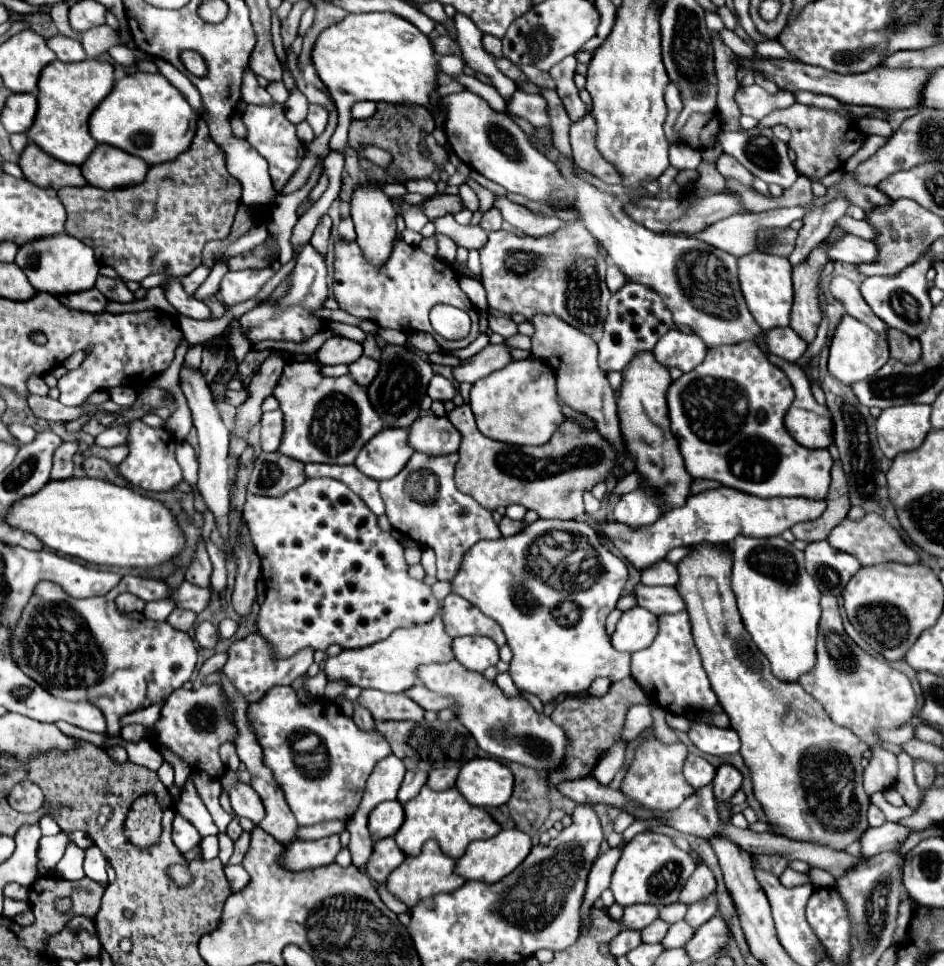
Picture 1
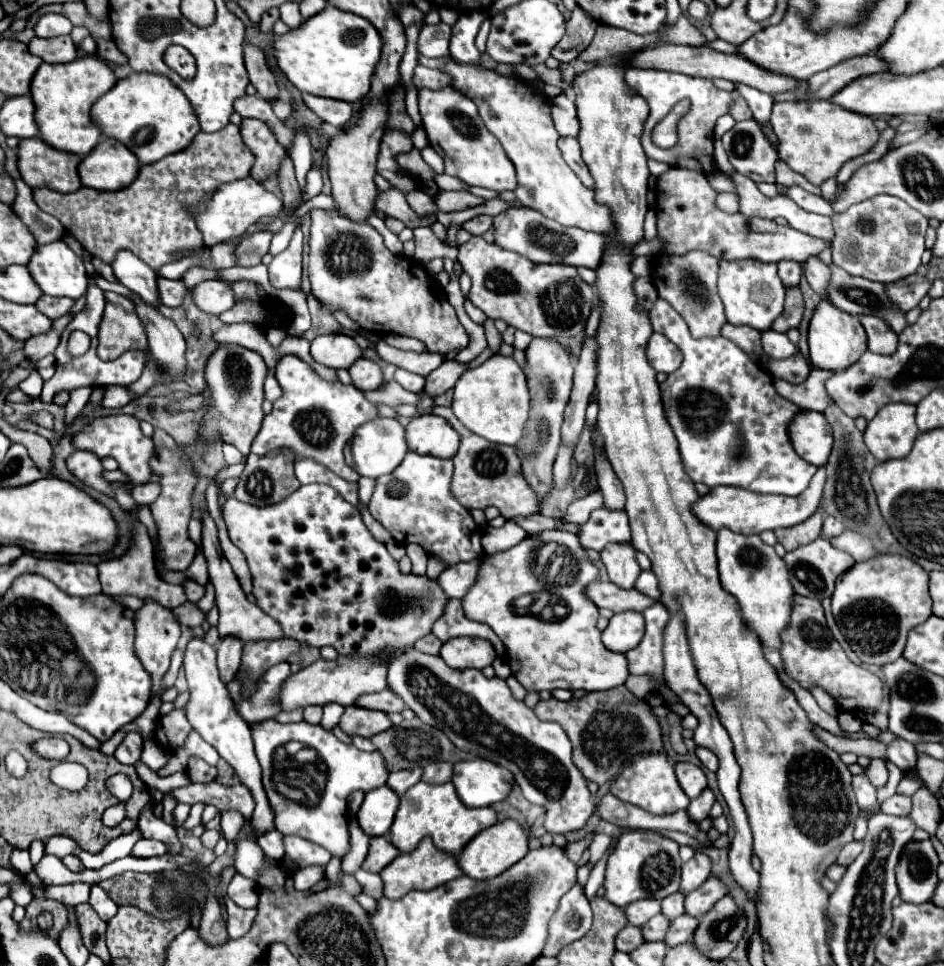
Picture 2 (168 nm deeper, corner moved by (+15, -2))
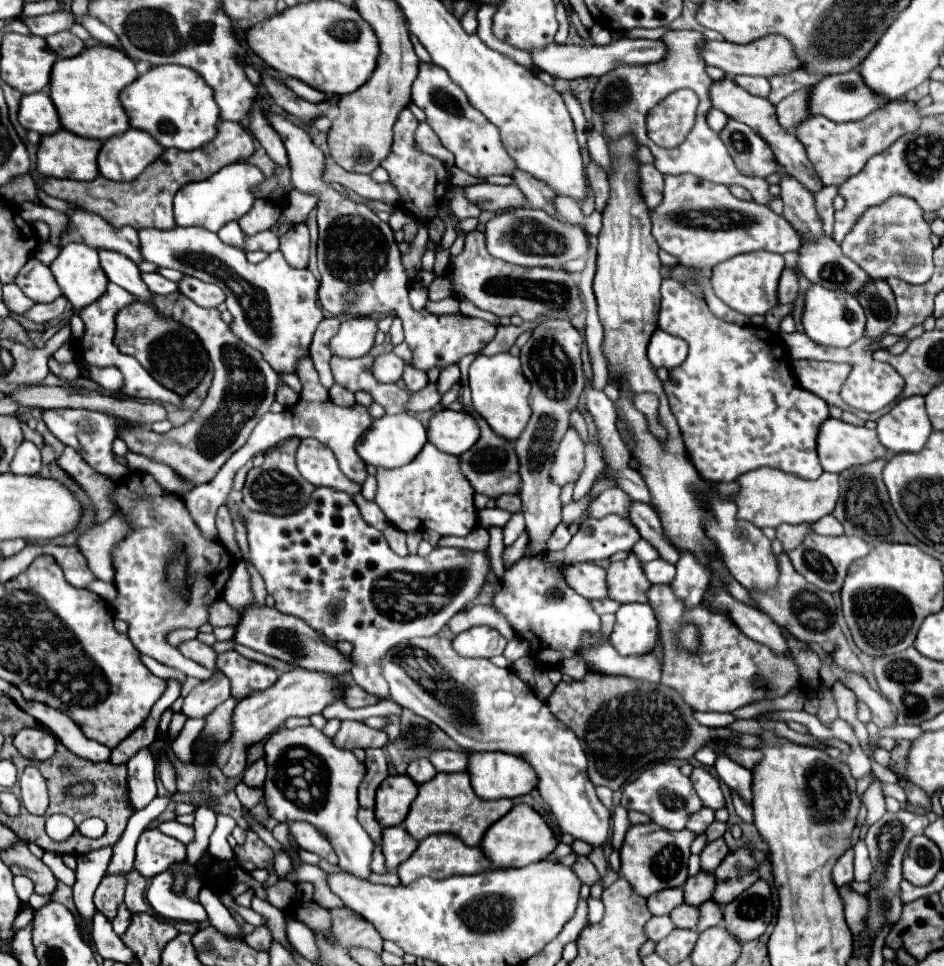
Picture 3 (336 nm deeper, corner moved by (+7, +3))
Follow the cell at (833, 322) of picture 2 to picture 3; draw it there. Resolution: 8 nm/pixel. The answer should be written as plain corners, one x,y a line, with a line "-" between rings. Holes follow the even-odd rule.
813,286
805,296
803,326
805,326
805,334
821,346
849,348
851,344
855,344
865,336
865,312
861,304
847,292
835,292
821,286

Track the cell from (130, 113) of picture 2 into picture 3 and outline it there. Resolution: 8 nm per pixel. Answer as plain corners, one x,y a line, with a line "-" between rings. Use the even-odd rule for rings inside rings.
153,66
135,82
125,86
119,100
129,116
129,124
137,130
149,132
163,148
195,150
217,134
215,126
219,122
219,108
213,100
213,90
197,72
185,66

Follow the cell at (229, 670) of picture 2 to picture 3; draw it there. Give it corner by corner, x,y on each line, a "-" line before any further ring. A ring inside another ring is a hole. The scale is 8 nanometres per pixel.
215,672
211,680
199,682
183,702
183,714
187,718
205,718
221,702
229,698
229,678
223,672

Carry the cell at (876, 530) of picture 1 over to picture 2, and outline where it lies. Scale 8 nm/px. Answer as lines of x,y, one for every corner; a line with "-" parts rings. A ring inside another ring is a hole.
845,531
839,537
831,537
829,541
833,541
833,545
837,545
837,549
845,549
849,555
853,555
855,561
867,561
877,555
871,541
867,537
861,537
861,533

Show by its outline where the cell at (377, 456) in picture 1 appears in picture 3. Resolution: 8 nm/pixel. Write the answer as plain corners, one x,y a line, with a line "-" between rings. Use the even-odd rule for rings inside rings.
407,412
395,414
395,416
385,414
383,418
373,420
369,432
365,432
365,436
359,440
357,454
365,464
371,464
375,468
397,468
411,462
421,452
425,442
427,442
425,426
415,416

